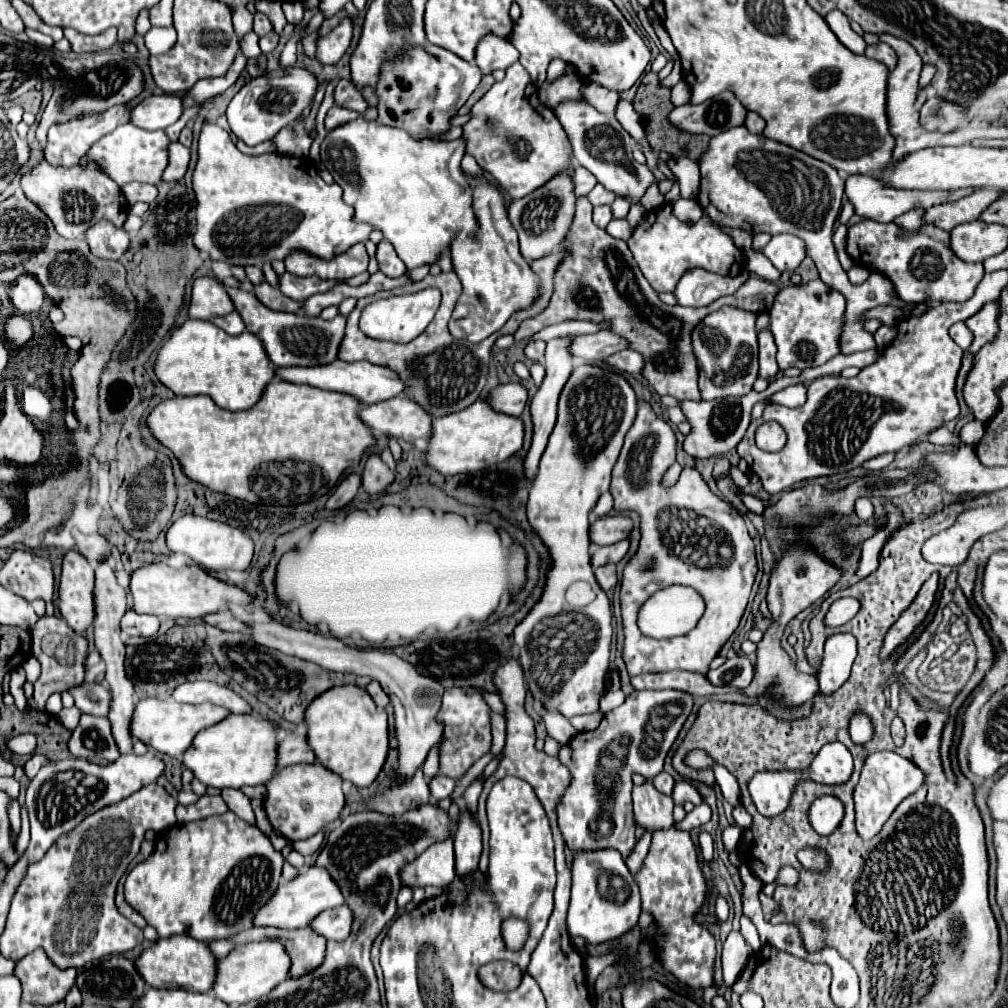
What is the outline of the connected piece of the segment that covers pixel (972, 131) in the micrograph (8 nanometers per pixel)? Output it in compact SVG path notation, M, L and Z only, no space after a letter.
M884 33L878 37L880 37L880 41L888 43L898 55L898 63L890 71L890 77L888 77L888 119L890 119L890 131L896 137L894 159L902 159L908 153L918 151L918 149L926 149L926 147L966 145L978 137L998 137L996 127L988 127L988 125L970 125L970 127L956 129L954 133L930 133L930 131L922 129L918 123L918 111L914 109L914 101L918 95L918 77L920 77L920 69L922 69L922 59L914 51L914 47L910 47L910 43L906 43L904 39L898 39L894 35L884 35Z

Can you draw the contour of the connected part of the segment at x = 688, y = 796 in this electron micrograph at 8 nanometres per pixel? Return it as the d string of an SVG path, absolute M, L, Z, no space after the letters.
M680 781L680 783L676 783L676 785L674 785L672 799L674 799L674 803L676 803L676 805L684 805L686 801L690 801L690 803L694 803L694 805L702 803L700 793L698 793L698 791L688 783L688 781Z

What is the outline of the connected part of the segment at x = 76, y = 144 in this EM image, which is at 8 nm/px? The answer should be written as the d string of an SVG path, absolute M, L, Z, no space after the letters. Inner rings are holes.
M118 105L100 115L56 125L48 133L46 147L42 147L42 157L54 167L66 167L66 159L82 159L82 155L86 155L98 139L114 131L118 125L128 123L128 119L130 109L126 105Z

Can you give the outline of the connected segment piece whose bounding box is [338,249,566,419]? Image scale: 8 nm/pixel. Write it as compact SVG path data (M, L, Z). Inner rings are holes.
M566 249L558 251L558 253L552 253L548 257L536 259L532 263L532 271L538 273L538 277L542 281L542 296L530 309L514 313L506 321L506 325L500 331L496 331L496 335L486 337L482 343L466 343L466 341L458 341L450 335L448 319L450 319L450 313L452 313L460 293L462 293L462 285L460 285L456 273L440 273L438 277L428 275L426 279L422 279L416 285L404 285L404 287L396 287L392 291L380 291L380 293L364 297L364 299L358 299L356 309L348 315L346 335L342 339L342 347L338 349L338 359L352 361L350 357L356 357L354 361L370 361L374 365L392 367L392 371L398 371L398 377L406 383L406 397L410 397L410 401L422 405L422 409L428 411L434 419L450 415L454 411L462 411L462 409L470 407L470 403L474 403L488 385L490 363L492 363L492 353L490 351L492 351L494 341L502 335L512 335L520 327L522 319L530 319L530 317L538 315L548 305L553 294L554 271L558 269L558 263L562 263L562 255L566 255ZM424 287L438 287L442 291L442 303L440 303L440 309L438 309L436 317L432 319L432 323L426 327L426 331L420 337L416 337L410 343L390 343L390 341L378 341L378 339L370 339L368 335L362 335L362 331L358 327L362 307L366 307L368 303L386 299L386 297L416 293Z

